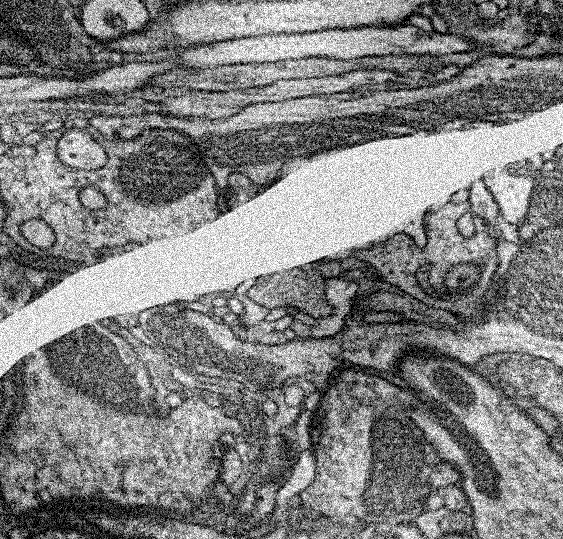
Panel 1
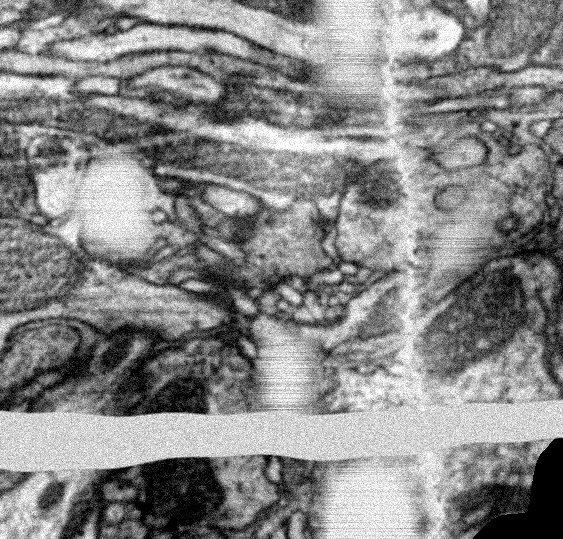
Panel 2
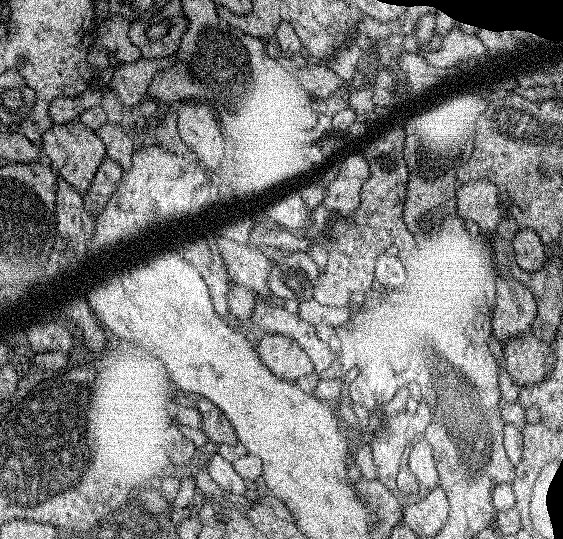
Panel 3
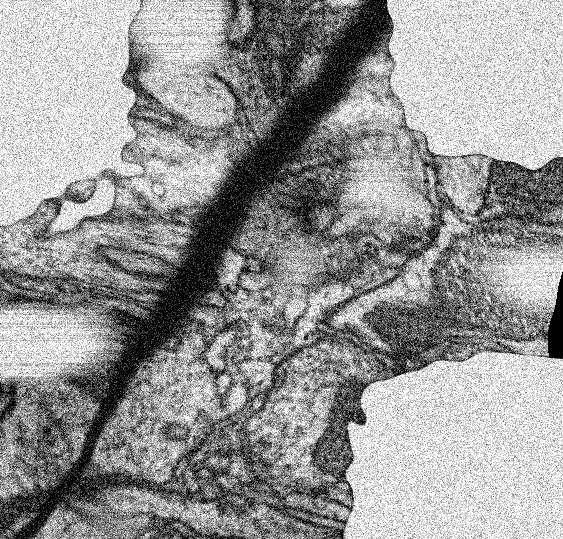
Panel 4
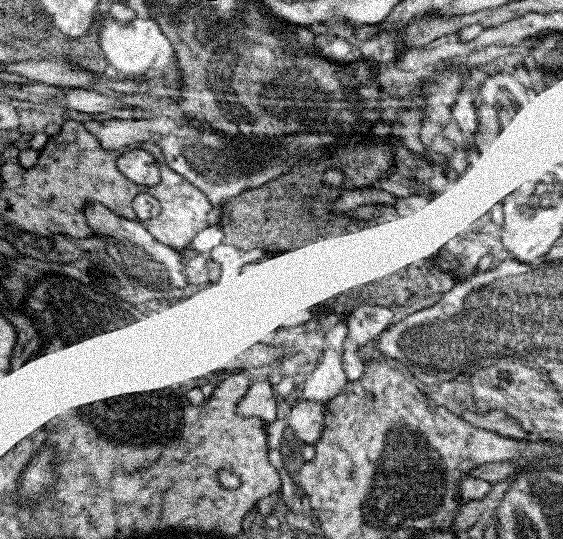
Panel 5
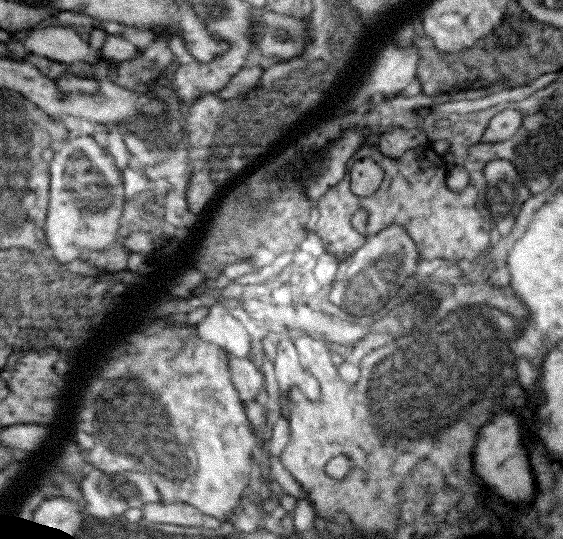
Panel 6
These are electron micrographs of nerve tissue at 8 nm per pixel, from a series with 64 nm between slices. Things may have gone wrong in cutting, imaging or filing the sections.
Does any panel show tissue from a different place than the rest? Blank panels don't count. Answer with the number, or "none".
3

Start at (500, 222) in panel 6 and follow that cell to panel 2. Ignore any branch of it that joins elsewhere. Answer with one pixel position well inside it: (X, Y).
(561, 176)

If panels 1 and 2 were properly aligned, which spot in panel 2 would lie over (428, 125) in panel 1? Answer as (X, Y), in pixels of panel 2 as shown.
(122, 148)

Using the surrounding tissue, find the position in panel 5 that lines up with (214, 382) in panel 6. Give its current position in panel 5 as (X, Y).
(335, 439)

